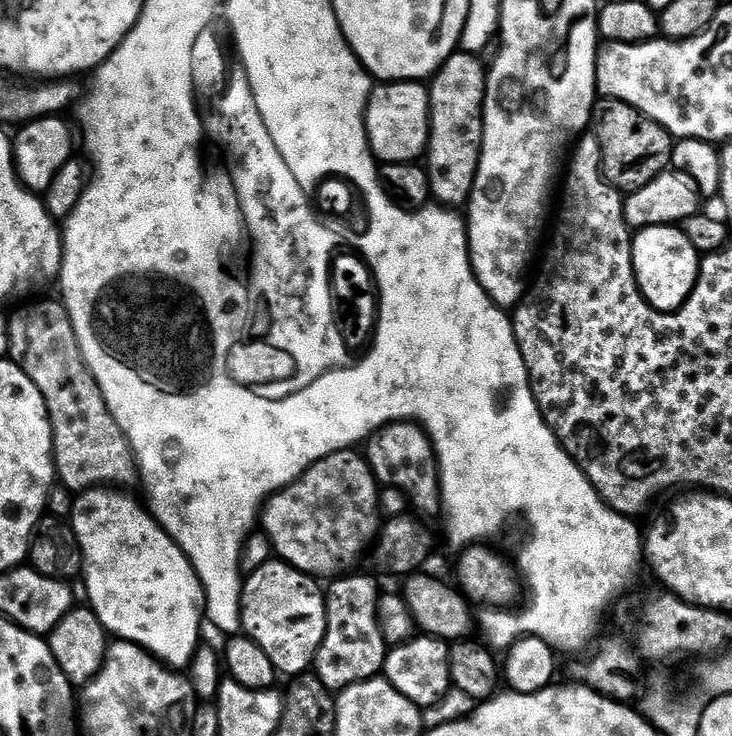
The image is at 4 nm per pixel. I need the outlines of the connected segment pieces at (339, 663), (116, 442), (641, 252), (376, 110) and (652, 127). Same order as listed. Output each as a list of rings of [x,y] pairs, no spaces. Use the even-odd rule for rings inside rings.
[[[344,576],[326,588],[326,634],[316,655],[314,674],[333,694],[339,694],[363,680],[377,679],[384,671],[384,660],[390,648],[384,643],[382,630],[378,626],[378,602],[382,588],[376,585],[377,577],[372,576]]]
[[[59,299],[36,300],[33,304],[24,304],[16,313],[8,316],[8,329],[10,330],[8,356],[13,364],[18,365],[26,373],[30,382],[38,386],[46,402],[48,421],[52,424],[52,455],[56,458],[56,475],[59,483],[73,494],[105,486],[115,486],[120,490],[131,489],[128,487],[138,480],[136,457],[132,455],[132,447],[122,426],[114,422],[114,414],[110,414],[102,390],[84,360],[80,343],[74,334],[68,307]]]
[[[659,224],[653,228],[641,228],[632,238],[632,265],[640,293],[647,298],[648,305],[657,308],[659,312],[677,312],[688,301],[700,273],[701,259],[701,253],[696,252],[694,246],[690,246],[690,238],[686,238],[683,230],[676,226]]]
[[[394,80],[375,85],[364,115],[372,154],[380,164],[419,161],[428,150],[430,102],[428,88],[414,80]]]
[[[607,98],[597,99],[594,109],[594,135],[602,146],[602,162],[604,163],[604,177],[621,193],[637,192],[642,190],[654,178],[658,178],[669,171],[672,162],[672,150],[674,138],[658,122],[654,122],[642,110],[630,106],[621,100],[609,100]]]

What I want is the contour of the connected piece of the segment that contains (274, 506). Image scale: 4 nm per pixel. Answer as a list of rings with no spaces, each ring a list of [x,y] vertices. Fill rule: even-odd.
[[[345,450],[330,454],[324,460],[318,460],[309,468],[305,468],[289,483],[288,487],[264,501],[263,509],[258,517],[262,530],[268,535],[273,553],[286,564],[299,572],[310,576],[324,578],[327,572],[335,568],[344,568],[356,560],[356,555],[373,543],[374,537],[382,527],[380,510],[381,485],[359,451]]]

